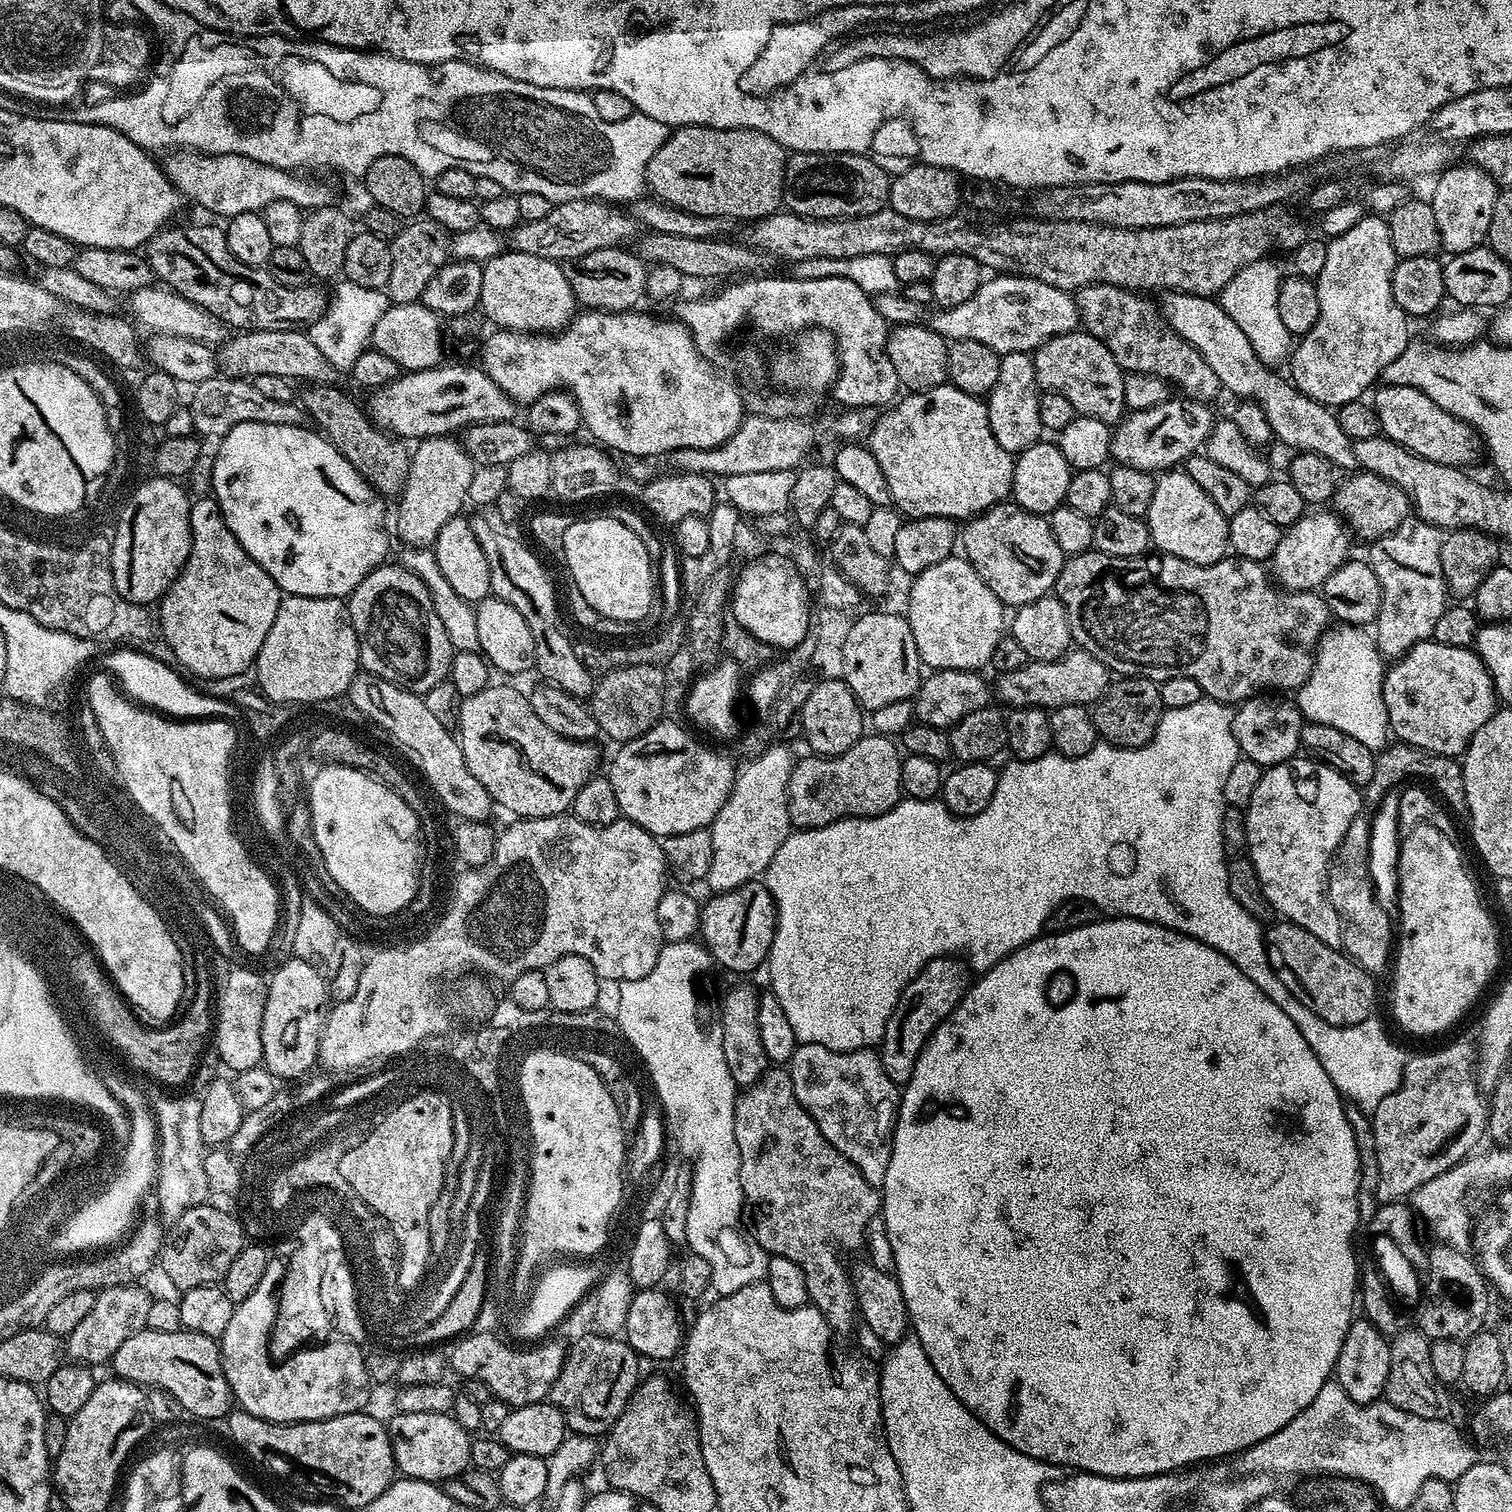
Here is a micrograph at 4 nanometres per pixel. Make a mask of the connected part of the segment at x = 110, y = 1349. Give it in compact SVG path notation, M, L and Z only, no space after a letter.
M139 1283L118 1285L102 1289L95 1293L96 1301L90 1309L90 1314L74 1326L74 1330L66 1337L66 1356L69 1361L85 1366L107 1365L112 1355L134 1334L143 1332L146 1328L146 1313L149 1312L153 1297L147 1296Z

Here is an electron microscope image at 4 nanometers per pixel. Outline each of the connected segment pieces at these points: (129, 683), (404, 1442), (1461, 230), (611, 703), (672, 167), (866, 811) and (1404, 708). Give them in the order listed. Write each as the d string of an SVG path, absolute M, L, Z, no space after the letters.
M118 650L110 653L105 658L104 664L103 667L115 676L126 696L153 711L170 718L192 720L197 716L204 716L208 710L200 708L200 700L205 700L207 693L192 688L170 667L148 654L136 650Z
M397 1411L393 1420L387 1421L388 1437L394 1450L396 1467L401 1477L409 1480L443 1482L454 1478L469 1467L470 1446L473 1437L449 1413L406 1413Z
M1453 166L1441 172L1430 195L1434 219L1438 221L1440 246L1445 253L1455 254L1481 247L1488 239L1490 218L1494 218L1494 202L1498 186L1481 168Z
M631 664L603 673L588 702L601 735L621 744L648 732L663 717L664 676L663 667L654 664Z
M689 124L680 126L669 135L668 141L656 151L654 158L650 158L648 163L647 187L650 189L651 195L657 200L665 200L668 204L673 204L675 208L686 210L690 214L702 214L703 216L728 216L734 222L755 222L769 216L771 212L777 211L781 207L784 198L784 162L786 159L786 149L778 142L774 142L774 138L770 138L766 134L762 134L758 130L750 130L749 128L703 128L697 124Z
M879 734L861 736L850 750L837 756L808 754L805 760L797 759L788 786L791 823L797 829L821 828L849 816L877 816L890 811L902 799L901 759L897 741Z
M1423 640L1421 644L1416 644L1411 650L1395 661L1385 671L1384 674L1384 701L1386 702L1386 714L1388 715L1388 727L1391 735L1397 741L1405 744L1413 744L1416 748L1421 748L1424 752L1433 752L1436 756L1451 756L1453 758L1463 757L1465 750L1468 749L1468 743L1474 738L1474 734L1478 734L1478 730L1482 730L1482 726L1486 726L1486 722L1495 714L1498 707L1498 697L1496 695L1496 687L1492 684L1490 674L1486 670L1486 666L1480 661L1480 656L1472 648L1459 648L1458 646L1442 646L1437 640Z

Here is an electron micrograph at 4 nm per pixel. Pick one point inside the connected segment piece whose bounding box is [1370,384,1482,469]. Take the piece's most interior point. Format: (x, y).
(1405, 415)

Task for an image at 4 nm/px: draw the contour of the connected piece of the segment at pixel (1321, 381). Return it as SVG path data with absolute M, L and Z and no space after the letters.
M1365 214L1358 226L1350 226L1346 234L1338 234L1328 240L1326 266L1322 266L1322 274L1314 281L1318 290L1318 322L1314 322L1306 335L1299 337L1290 352L1291 383L1299 392L1306 394L1306 398L1314 398L1314 402L1327 404L1333 410L1346 402L1359 400L1368 387L1371 389L1383 377L1386 366L1390 366L1390 362L1406 350L1410 342L1410 317L1400 309L1398 302L1394 302L1392 293L1392 271L1397 259L1390 242L1388 221L1382 216Z

